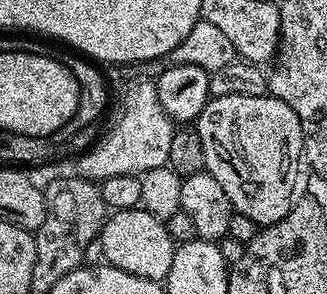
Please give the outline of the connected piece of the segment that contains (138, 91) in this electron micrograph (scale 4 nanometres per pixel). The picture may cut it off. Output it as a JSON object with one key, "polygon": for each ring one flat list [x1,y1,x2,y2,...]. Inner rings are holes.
{"polygon":[[154,80,139,81,124,91,119,118,112,123,111,130,80,159,78,176,98,183,109,179,109,175,141,175,167,165,176,128,176,122,165,115,157,99]]}

